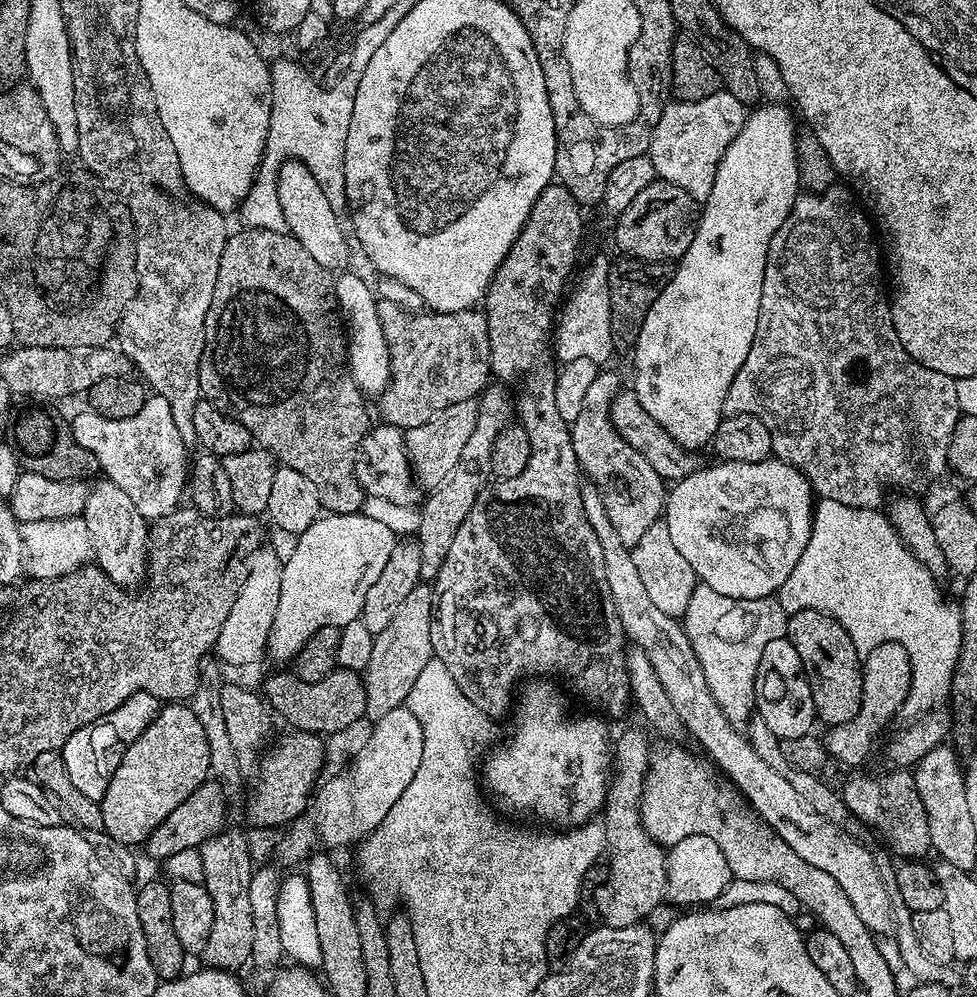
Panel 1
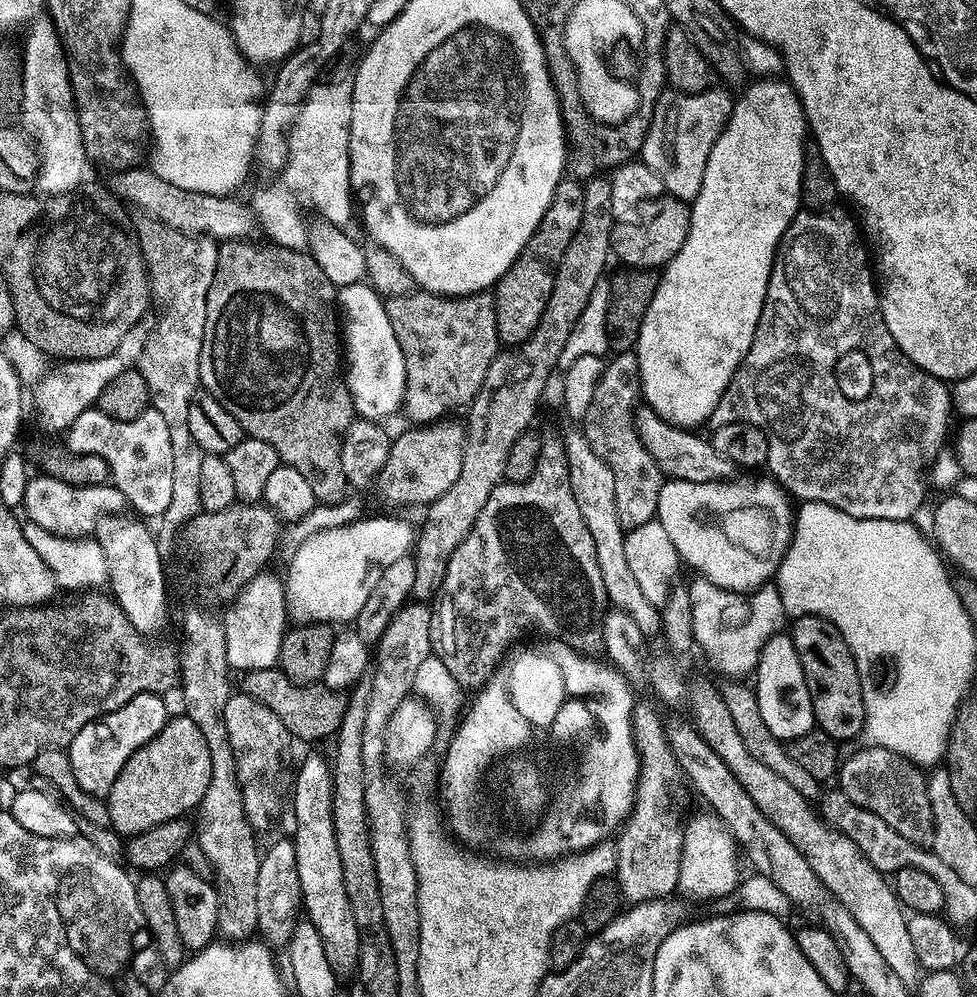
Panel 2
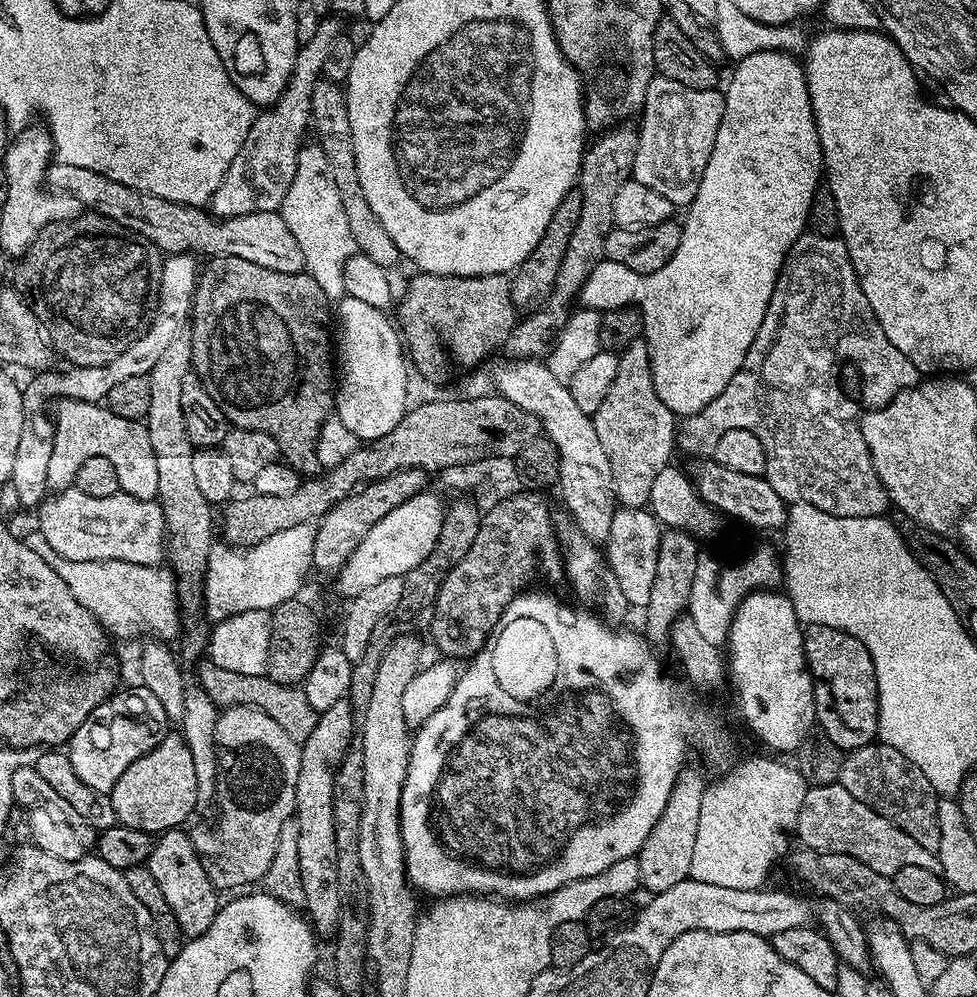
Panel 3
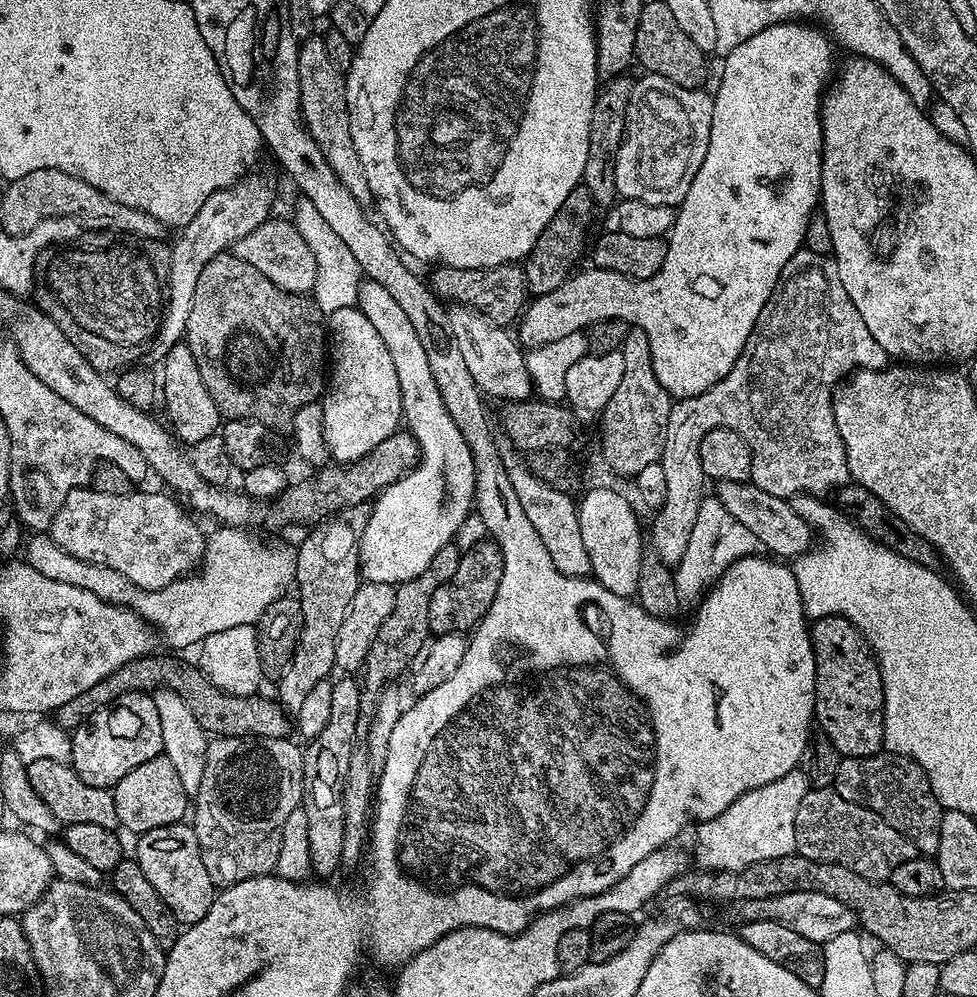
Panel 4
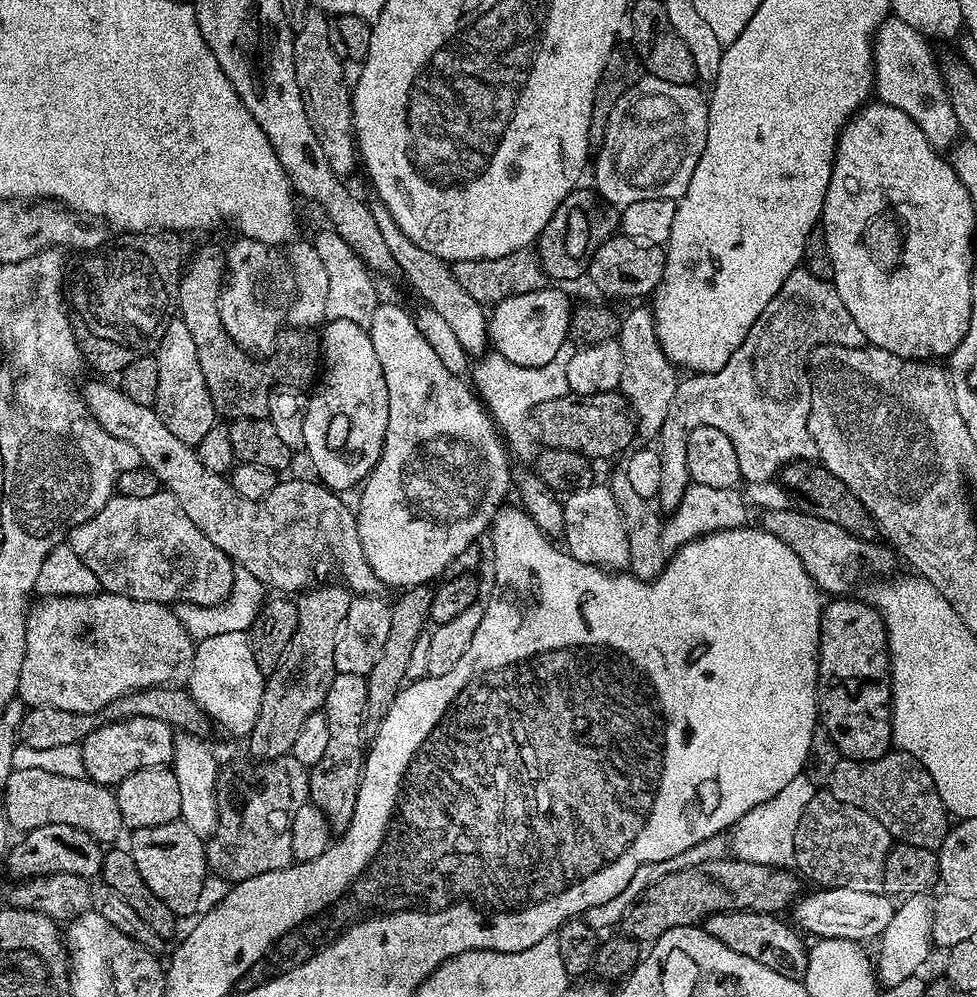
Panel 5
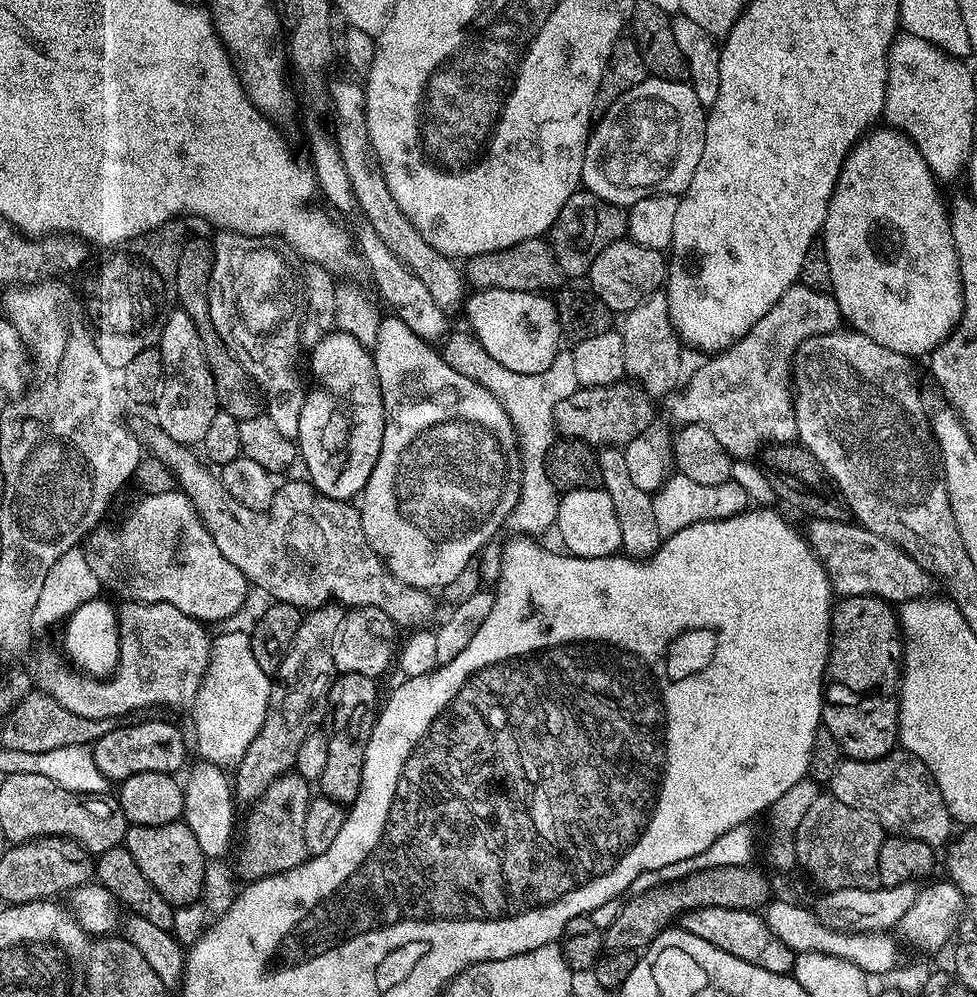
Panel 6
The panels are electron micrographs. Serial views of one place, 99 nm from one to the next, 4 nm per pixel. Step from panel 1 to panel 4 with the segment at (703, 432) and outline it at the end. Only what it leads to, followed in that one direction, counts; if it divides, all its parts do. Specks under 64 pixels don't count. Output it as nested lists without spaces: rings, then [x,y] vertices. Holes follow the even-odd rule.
[[[808,22],[775,24],[762,30],[762,34],[754,34],[754,38],[748,38],[746,42],[742,42],[742,46],[734,46],[734,50],[723,57],[724,69],[720,72],[720,85],[712,96],[714,118],[710,122],[710,146],[706,150],[706,158],[702,158],[702,166],[698,166],[698,174],[694,174],[694,182],[690,182],[690,190],[686,190],[686,198],[675,209],[676,220],[672,224],[672,231],[666,237],[668,249],[658,274],[645,280],[631,280],[629,276],[623,276],[614,270],[602,270],[595,266],[588,266],[585,272],[577,271],[564,280],[562,286],[558,286],[558,290],[535,297],[525,307],[518,320],[519,343],[528,350],[541,348],[543,344],[556,344],[559,340],[565,340],[570,334],[587,329],[588,325],[596,323],[598,318],[615,318],[623,320],[633,328],[640,328],[646,334],[646,338],[650,338],[650,358],[654,362],[654,374],[658,382],[662,382],[669,396],[679,398],[702,394],[703,391],[710,390],[715,383],[726,378],[733,369],[734,362],[737,362],[742,354],[743,347],[746,346],[747,339],[750,338],[759,314],[766,306],[767,299],[774,293],[782,268],[790,258],[794,257],[795,252],[802,248],[806,226],[810,222],[812,213],[818,208],[822,178],[822,150],[824,149],[820,105],[824,99],[826,85],[834,72],[832,48],[834,49],[833,41],[819,27]]]

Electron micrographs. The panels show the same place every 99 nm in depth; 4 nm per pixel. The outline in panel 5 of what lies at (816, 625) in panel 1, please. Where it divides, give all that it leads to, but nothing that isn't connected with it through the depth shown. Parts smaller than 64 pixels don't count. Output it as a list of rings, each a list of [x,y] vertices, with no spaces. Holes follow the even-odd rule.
[[[832,598],[820,609],[820,661],[816,679],[819,723],[834,738],[841,757],[850,760],[882,758],[892,743],[892,674],[888,659],[888,631],[880,612],[867,599]]]

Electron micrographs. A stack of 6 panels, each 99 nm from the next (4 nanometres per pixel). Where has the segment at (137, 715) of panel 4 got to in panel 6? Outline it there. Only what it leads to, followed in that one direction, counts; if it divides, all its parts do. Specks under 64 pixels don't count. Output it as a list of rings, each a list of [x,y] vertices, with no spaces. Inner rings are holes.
[[[144,720],[141,724],[118,726],[91,745],[91,752],[98,769],[109,780],[119,782],[134,774],[143,772],[179,773],[184,759],[190,752],[190,744],[184,741],[184,736],[172,724],[164,720]]]

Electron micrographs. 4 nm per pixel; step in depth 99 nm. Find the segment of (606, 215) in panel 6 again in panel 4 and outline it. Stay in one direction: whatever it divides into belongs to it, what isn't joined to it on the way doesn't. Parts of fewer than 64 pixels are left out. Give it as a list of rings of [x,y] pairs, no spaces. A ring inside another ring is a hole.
[[[581,186],[570,190],[566,202],[558,206],[558,214],[554,214],[554,218],[546,222],[546,230],[538,234],[538,242],[534,242],[530,254],[522,261],[524,277],[528,283],[529,293],[533,297],[558,290],[558,286],[562,286],[562,282],[577,271],[576,263],[579,262],[583,252],[585,255],[586,245],[589,243],[588,227],[592,224],[592,211],[594,205],[590,190]],[[584,243],[586,243],[585,248]]]

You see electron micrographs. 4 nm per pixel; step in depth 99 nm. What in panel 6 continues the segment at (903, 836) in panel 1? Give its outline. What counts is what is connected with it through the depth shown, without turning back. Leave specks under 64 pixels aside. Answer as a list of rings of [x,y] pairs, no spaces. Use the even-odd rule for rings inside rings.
[[[893,750],[873,760],[841,759],[830,788],[831,799],[845,808],[859,808],[861,813],[874,817],[885,833],[918,838],[918,842],[926,842],[934,850],[943,849],[953,839],[954,821],[946,802],[930,770],[914,754]]]

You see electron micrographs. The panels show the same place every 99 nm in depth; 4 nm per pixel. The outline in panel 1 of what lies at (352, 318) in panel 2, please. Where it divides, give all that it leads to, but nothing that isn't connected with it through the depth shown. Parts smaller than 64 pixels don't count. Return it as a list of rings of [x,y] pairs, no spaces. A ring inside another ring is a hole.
[[[341,271],[334,280],[336,303],[346,321],[348,331],[348,367],[361,393],[376,398],[388,386],[388,379],[392,376],[392,359],[388,353],[386,338],[382,334],[382,322],[378,322],[377,297],[373,289],[368,289],[368,284],[362,277],[348,271]]]

